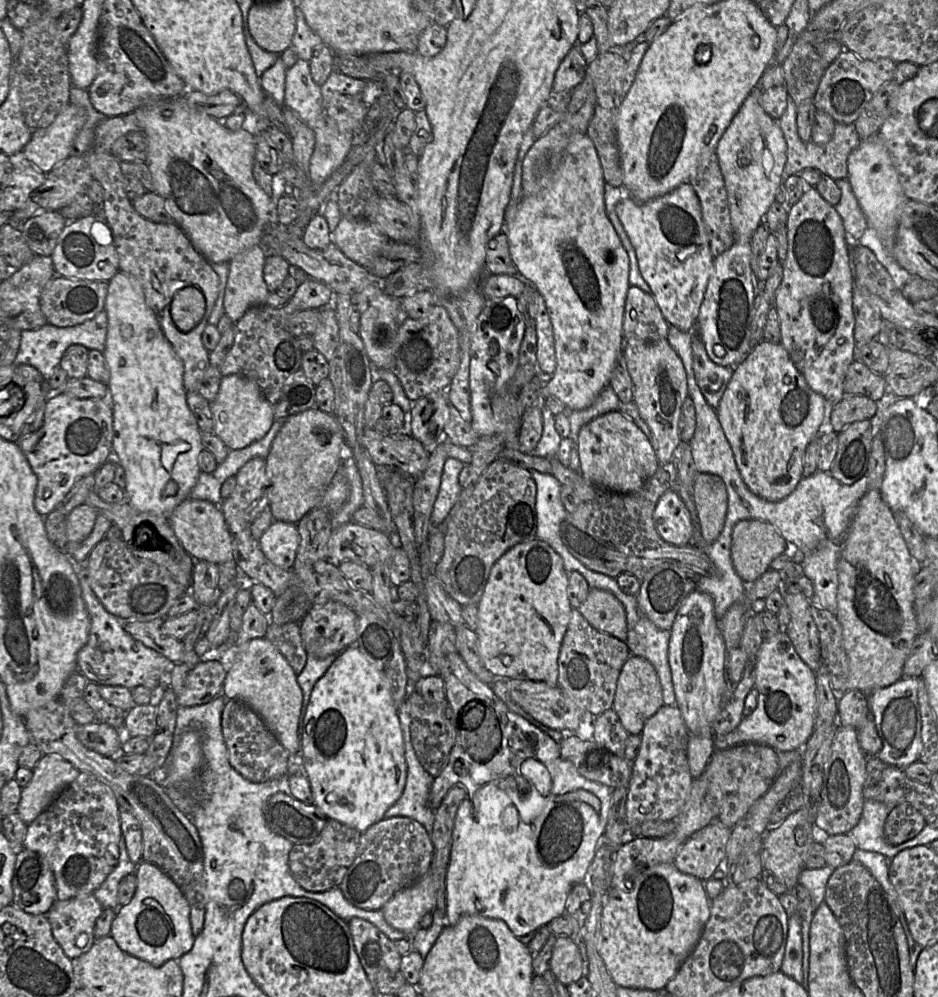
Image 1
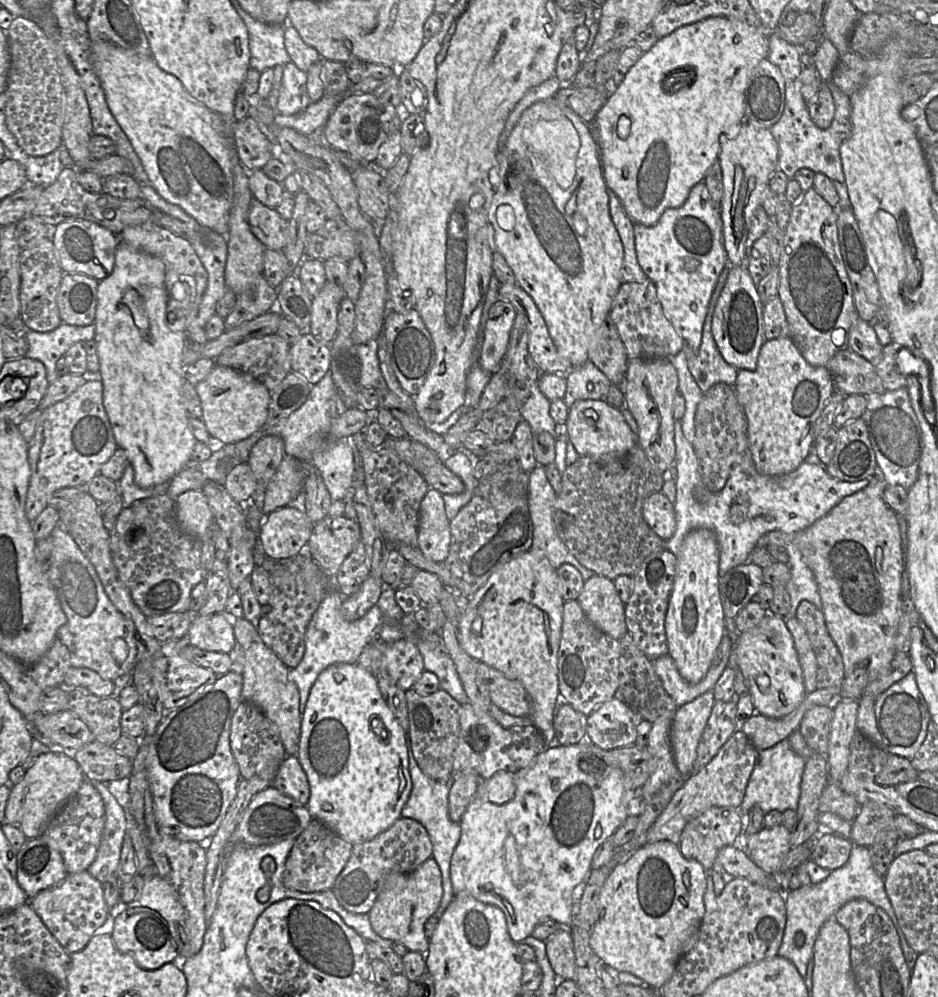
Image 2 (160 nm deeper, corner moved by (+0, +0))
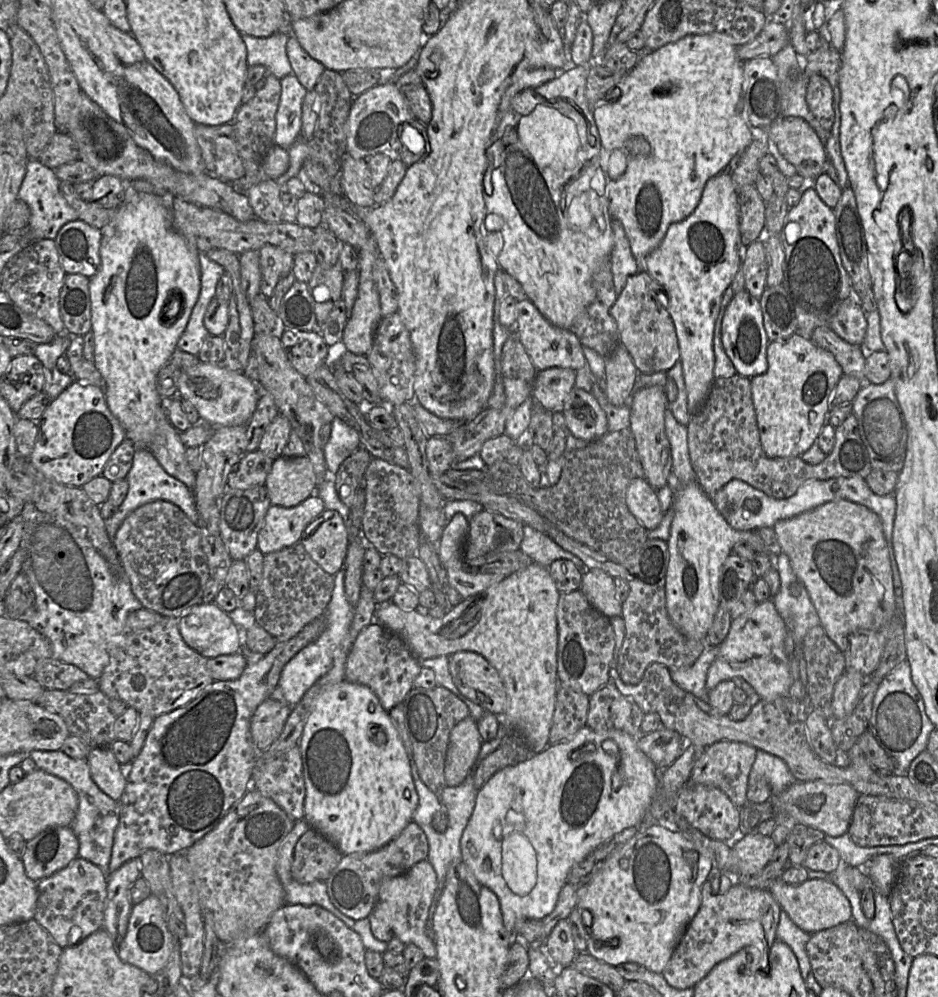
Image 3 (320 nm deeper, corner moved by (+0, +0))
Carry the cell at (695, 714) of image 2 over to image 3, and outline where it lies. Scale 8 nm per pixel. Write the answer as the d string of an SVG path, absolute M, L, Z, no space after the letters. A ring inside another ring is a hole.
M772 599L758 603L748 611L731 621L725 640L718 646L716 659L708 669L706 689L714 689L720 682L743 678L764 701L774 701L780 697L789 697L792 685L790 657L785 651L787 628L783 618L775 608Z

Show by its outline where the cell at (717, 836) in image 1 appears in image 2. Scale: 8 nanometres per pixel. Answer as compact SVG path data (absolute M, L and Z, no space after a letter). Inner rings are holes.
M711 807L690 820L684 827L679 849L681 854L690 860L698 861L709 872L713 869L718 852L725 846L737 846L738 836L743 828L744 816L738 808Z

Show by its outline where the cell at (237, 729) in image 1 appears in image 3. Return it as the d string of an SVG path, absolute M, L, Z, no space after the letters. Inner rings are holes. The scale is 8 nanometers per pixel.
M273 698L261 703L250 721L250 734L258 754L264 752L281 734L291 706Z

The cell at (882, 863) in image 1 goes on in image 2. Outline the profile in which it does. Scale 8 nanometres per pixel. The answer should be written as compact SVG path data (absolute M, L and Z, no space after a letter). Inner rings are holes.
M853 845L848 861L842 867L832 870L830 875L819 884L801 886L785 893L786 925L778 956L790 960L796 966L799 974L805 978L808 962L813 958L814 943L819 929L825 921L834 917L845 903L853 899L867 900L888 914L898 933L907 966L912 970L918 953L915 954L901 930L892 904L885 892L884 877L877 874L872 866L870 848L861 845ZM797 932L805 935L805 943L802 947L797 947L794 943L794 935Z

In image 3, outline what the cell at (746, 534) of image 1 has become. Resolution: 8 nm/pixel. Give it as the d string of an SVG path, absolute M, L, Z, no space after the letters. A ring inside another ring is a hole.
M839 499L827 502L821 506L818 506L815 509L801 513L795 517L779 520L775 523L773 529L776 533L778 542L781 547L781 551L788 556L794 574L806 588L820 619L820 624L825 630L825 633L843 653L849 648L850 634L862 630L876 630L884 626L896 615L897 598L895 595L893 584L893 573L891 567L890 553L883 532L881 519L875 512L861 504L851 502L845 499Z

